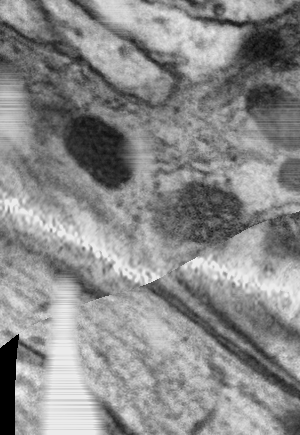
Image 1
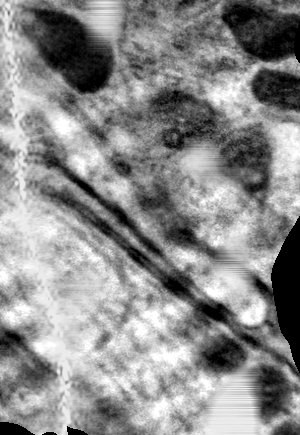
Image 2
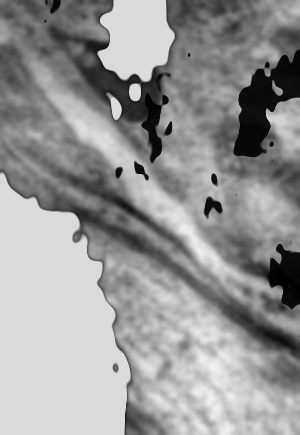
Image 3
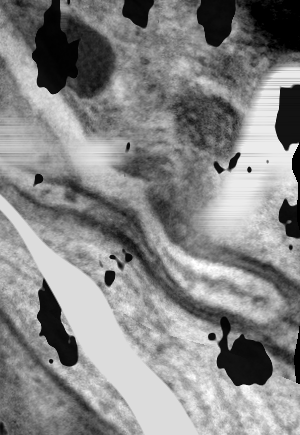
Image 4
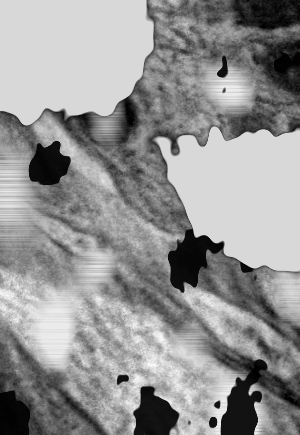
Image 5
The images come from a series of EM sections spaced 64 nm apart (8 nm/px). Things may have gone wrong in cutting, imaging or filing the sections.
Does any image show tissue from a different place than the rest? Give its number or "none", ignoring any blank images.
none

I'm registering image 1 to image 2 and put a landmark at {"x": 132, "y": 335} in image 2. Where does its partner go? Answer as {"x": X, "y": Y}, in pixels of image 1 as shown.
{"x": 224, "y": 423}

